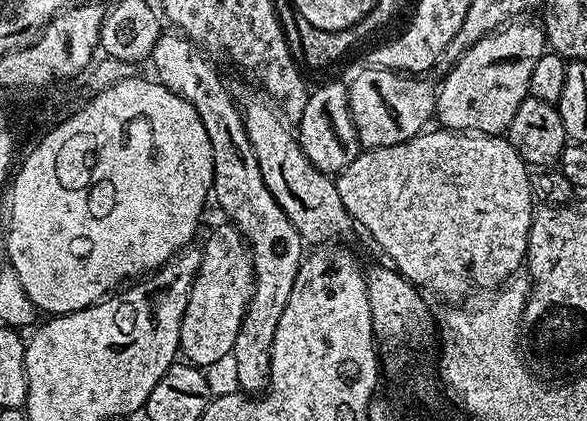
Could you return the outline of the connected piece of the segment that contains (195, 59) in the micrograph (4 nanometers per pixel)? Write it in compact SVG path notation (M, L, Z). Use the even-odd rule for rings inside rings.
M170 28L163 29L162 35L156 40L156 48L149 57L149 61L154 62L155 72L158 73L155 74L157 81L172 92L176 92L184 100L188 100L192 108L196 108L196 116L200 116L200 124L204 124L204 132L208 132L208 144L212 144L213 201L218 201L219 208L226 213L225 221L241 232L242 237L246 239L246 245L250 248L250 258L254 261L254 291L244 312L240 332L236 332L232 363L234 362L234 378L238 381L237 389L254 396L265 390L270 382L272 340L276 340L276 324L280 324L284 304L288 304L288 296L292 296L292 284L296 284L296 272L304 257L304 243L300 232L292 228L292 220L284 216L284 208L276 204L276 196L268 192L268 184L264 184L264 176L260 176L260 164L256 164L256 152L248 140L243 111L236 105L236 98L234 102L229 88L222 83L217 68L209 60L211 61L185 34Z

